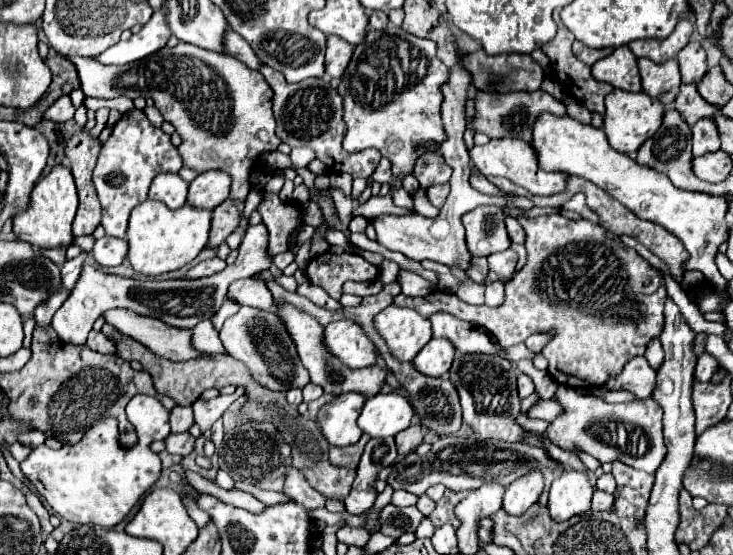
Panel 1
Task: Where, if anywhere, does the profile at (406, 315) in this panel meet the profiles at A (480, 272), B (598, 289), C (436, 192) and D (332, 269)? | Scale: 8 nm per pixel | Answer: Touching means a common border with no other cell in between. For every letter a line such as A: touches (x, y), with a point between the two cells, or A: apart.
A: apart
B: touches (412, 309)
C: apart
D: apart

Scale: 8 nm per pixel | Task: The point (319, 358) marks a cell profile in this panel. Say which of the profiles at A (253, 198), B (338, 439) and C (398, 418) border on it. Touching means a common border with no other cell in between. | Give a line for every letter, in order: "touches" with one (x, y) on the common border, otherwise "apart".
A: apart
B: touches (353, 391)
C: touches (374, 395)

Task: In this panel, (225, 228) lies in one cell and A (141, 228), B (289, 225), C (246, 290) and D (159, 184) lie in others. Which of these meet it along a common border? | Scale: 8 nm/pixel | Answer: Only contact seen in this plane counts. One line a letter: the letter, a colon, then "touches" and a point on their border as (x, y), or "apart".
A: touches (209, 228)
B: apart
C: apart
D: apart

